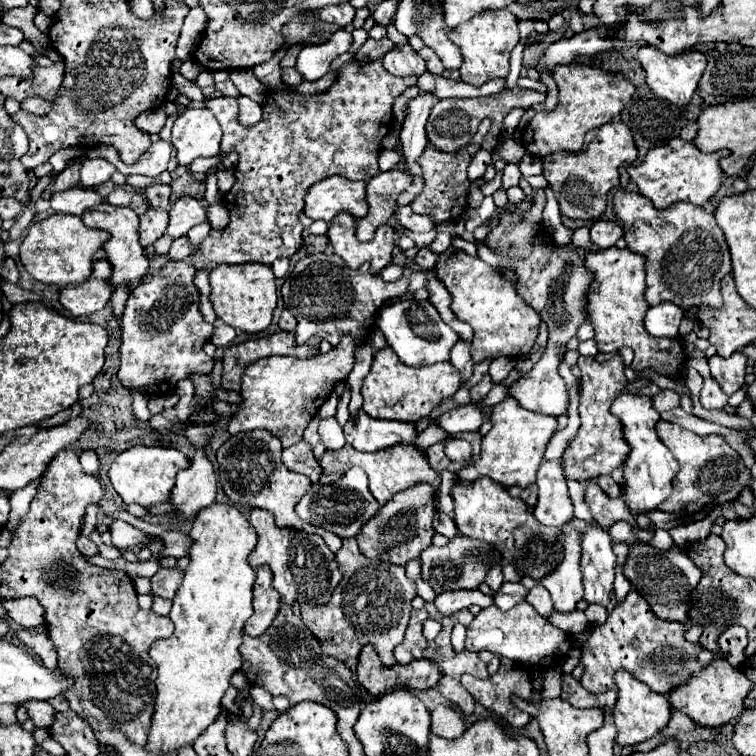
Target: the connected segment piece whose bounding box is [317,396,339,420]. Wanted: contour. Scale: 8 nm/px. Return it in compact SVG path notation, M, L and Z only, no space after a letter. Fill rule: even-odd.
M329 396L325 402L323 402L323 406L319 408L319 418L323 420L323 418L331 418L331 416L335 416L335 408L337 408L337 402L339 402L339 398L337 396Z

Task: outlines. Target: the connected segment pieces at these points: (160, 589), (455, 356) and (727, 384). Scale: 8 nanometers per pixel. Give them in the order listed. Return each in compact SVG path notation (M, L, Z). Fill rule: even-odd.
M161 568L155 576L151 576L151 592L161 598L173 598L181 580L183 572L179 568Z
M459 338L455 348L451 348L451 360L449 360L461 374L461 380L467 380L473 372L473 360L471 360L471 342Z
M733 352L733 356L729 358L713 356L709 360L711 374L719 382L725 394L733 394L745 386L745 364L747 364L747 358L741 352Z

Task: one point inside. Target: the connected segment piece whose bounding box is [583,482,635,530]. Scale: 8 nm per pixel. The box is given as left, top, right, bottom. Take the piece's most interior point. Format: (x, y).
(605, 511)

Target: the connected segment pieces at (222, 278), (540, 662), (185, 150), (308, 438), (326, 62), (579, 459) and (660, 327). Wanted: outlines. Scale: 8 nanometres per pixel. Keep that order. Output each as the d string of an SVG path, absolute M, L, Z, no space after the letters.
M241 264L241 266L213 266L209 274L211 294L209 300L217 318L237 330L247 334L257 334L267 330L277 306L277 286L275 276L269 266L263 264Z
M519 602L515 608L507 612L501 612L497 606L489 606L481 610L467 626L465 648L471 652L489 650L497 656L503 656L521 664L549 668L559 662L561 648L565 642L569 642L569 636L563 630L551 626L543 616L537 614L537 610L529 602Z
M187 108L173 124L171 142L183 166L189 166L199 156L217 156L221 142L219 122L209 108Z
M315 416L315 418L311 420L311 424L309 424L309 428L307 428L307 430L305 430L305 434L303 434L303 440L305 440L309 446L317 446L317 444L319 444L317 426L319 426L319 418Z
M341 28L323 44L305 46L297 58L295 68L305 76L305 80L317 80L329 72L331 62L339 54L347 52L351 48L351 44L353 44L351 34L345 28Z
M613 354L609 360L597 360L593 356L579 356L577 366L581 370L581 402L579 402L579 416L581 428L575 438L569 442L567 450L563 452L565 476L569 480L595 480L603 474L611 474L615 468L623 468L623 460L627 452L631 452L629 444L623 440L621 422L611 416L609 408L617 394L625 392L625 374L623 374L623 360L621 356Z
M657 304L647 310L645 316L645 328L651 336L665 336L665 338L675 338L679 336L679 322L683 318L683 310L675 304Z

